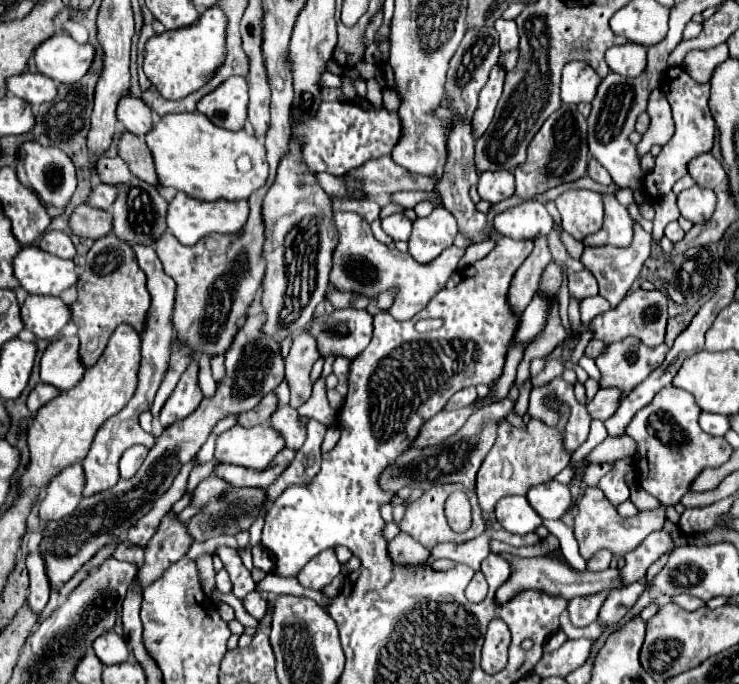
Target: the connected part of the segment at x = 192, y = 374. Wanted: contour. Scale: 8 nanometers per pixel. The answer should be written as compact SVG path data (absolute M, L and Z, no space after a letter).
M193 360L187 370L181 374L173 394L167 398L163 410L161 410L161 424L169 426L175 420L183 420L185 416L189 416L199 402L203 400L199 382L197 382L197 374L199 374L199 364Z

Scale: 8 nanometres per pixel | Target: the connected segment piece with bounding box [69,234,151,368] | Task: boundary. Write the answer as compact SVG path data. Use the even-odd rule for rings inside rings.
M111 234L95 240L87 254L85 270L75 284L77 300L69 306L71 318L79 326L79 360L83 362L83 366L89 368L97 362L107 346L109 336L119 324L133 326L137 334L145 332L147 310L151 304L151 294L147 292L145 282L145 272L137 266L133 248L127 242Z

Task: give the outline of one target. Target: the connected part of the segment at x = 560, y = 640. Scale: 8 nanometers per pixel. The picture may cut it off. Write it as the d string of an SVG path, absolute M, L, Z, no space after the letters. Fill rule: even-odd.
M557 631L544 644L544 653L549 653L557 650L557 648L560 648L567 640L568 637L563 631Z

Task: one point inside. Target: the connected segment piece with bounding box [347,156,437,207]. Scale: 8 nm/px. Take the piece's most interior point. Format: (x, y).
(380, 178)

